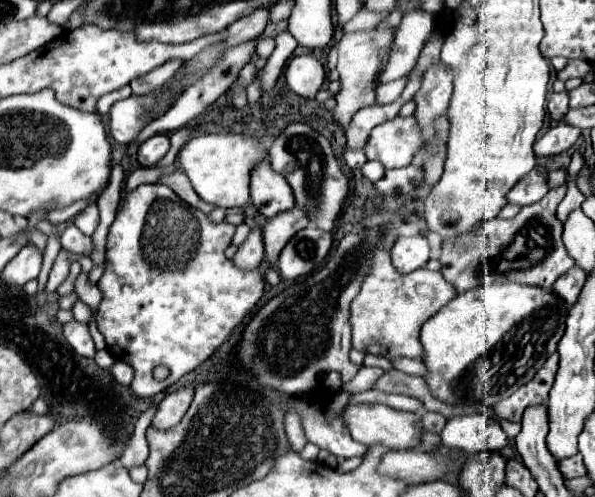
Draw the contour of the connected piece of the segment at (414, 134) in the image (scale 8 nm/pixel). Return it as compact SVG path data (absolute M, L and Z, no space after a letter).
M395 117L371 131L365 145L367 159L379 161L385 169L395 169L411 163L423 137L415 117Z

